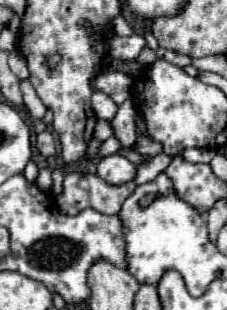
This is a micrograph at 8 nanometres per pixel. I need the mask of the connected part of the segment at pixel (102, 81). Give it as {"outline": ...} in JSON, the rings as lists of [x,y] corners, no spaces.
{"outline":[[[103,72],[95,80],[95,88],[109,94],[115,104],[123,104],[131,96],[131,80],[121,72]]]}

